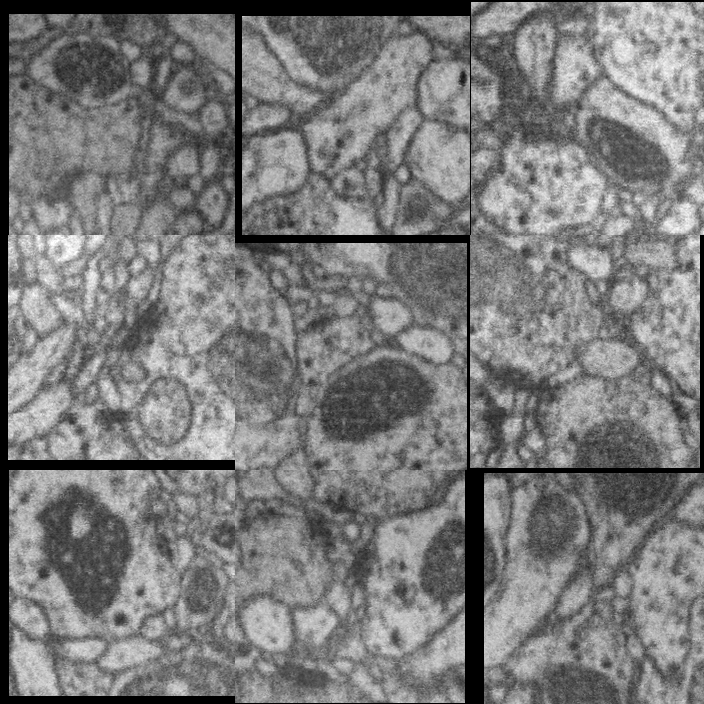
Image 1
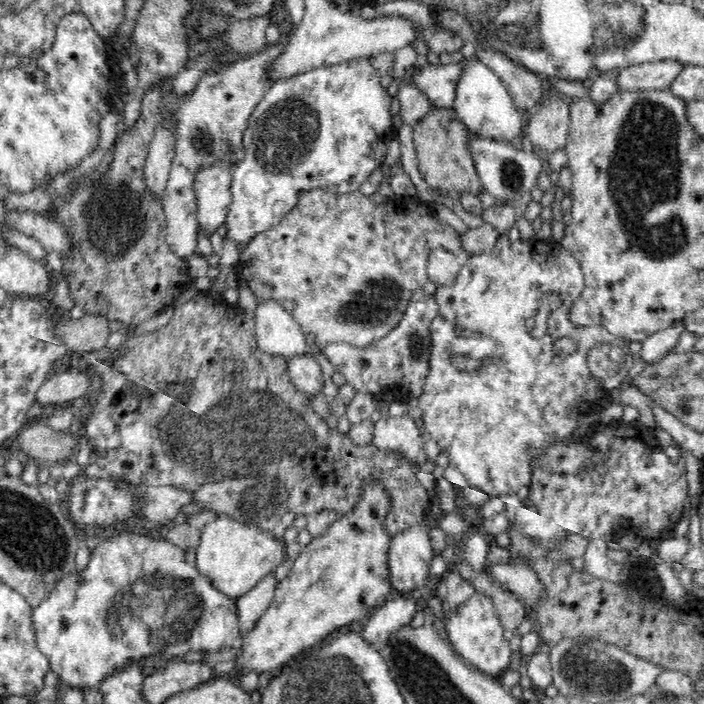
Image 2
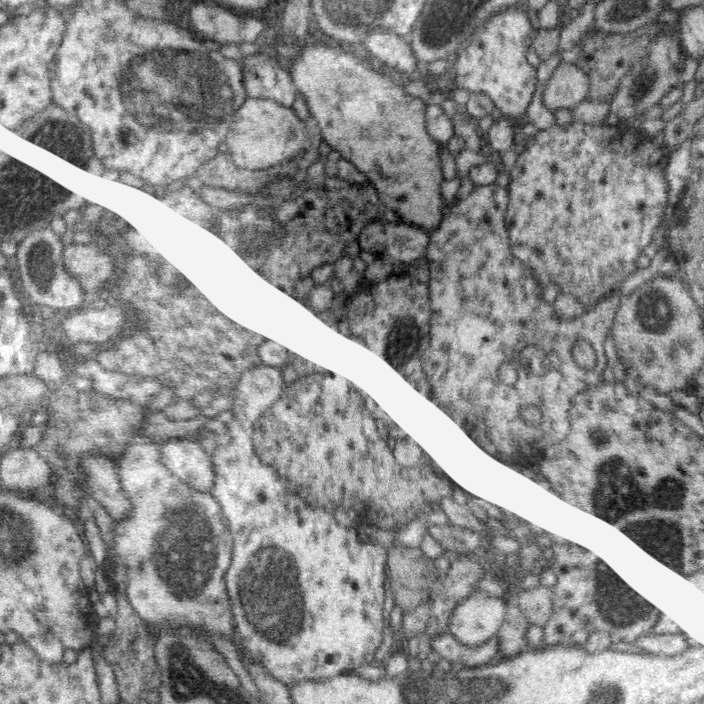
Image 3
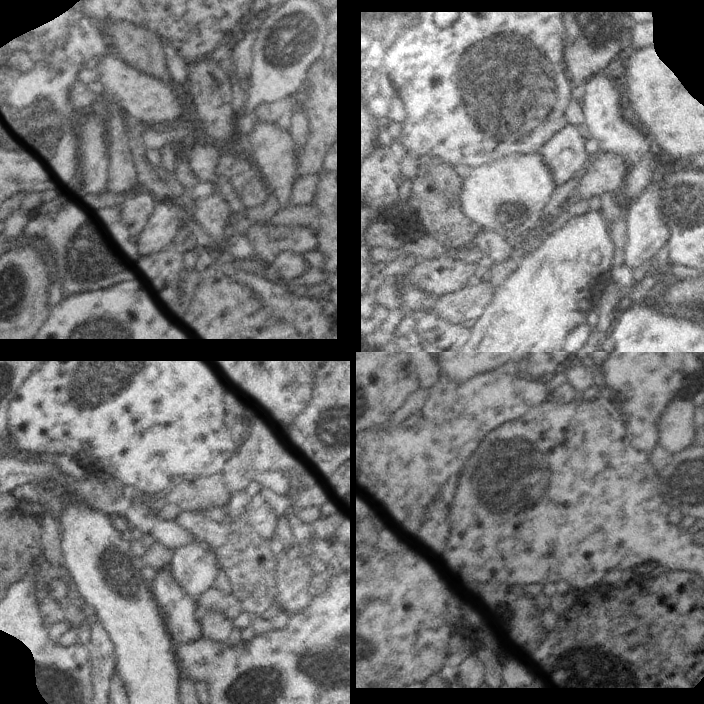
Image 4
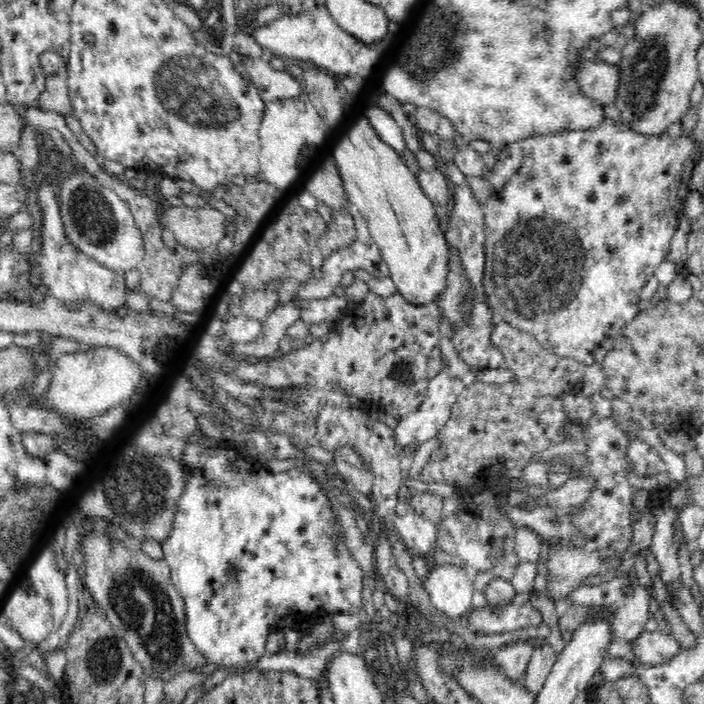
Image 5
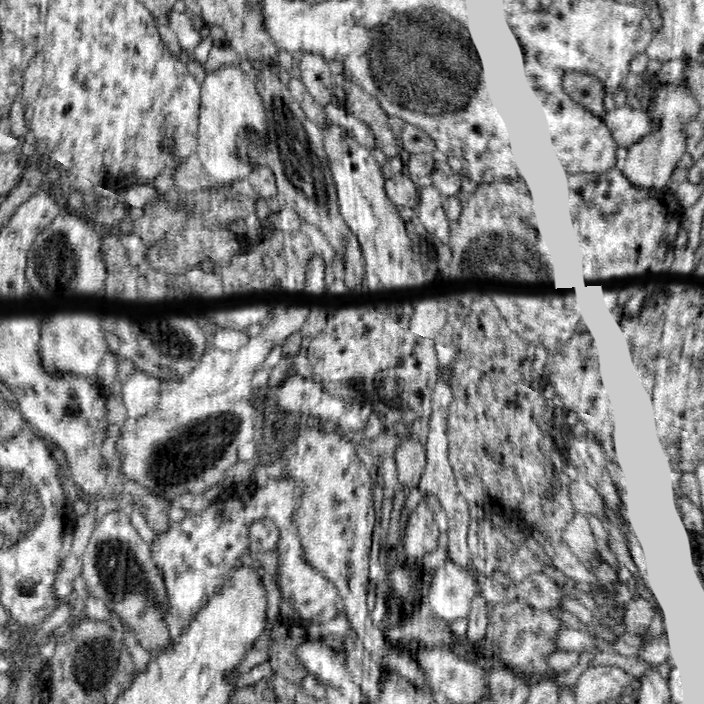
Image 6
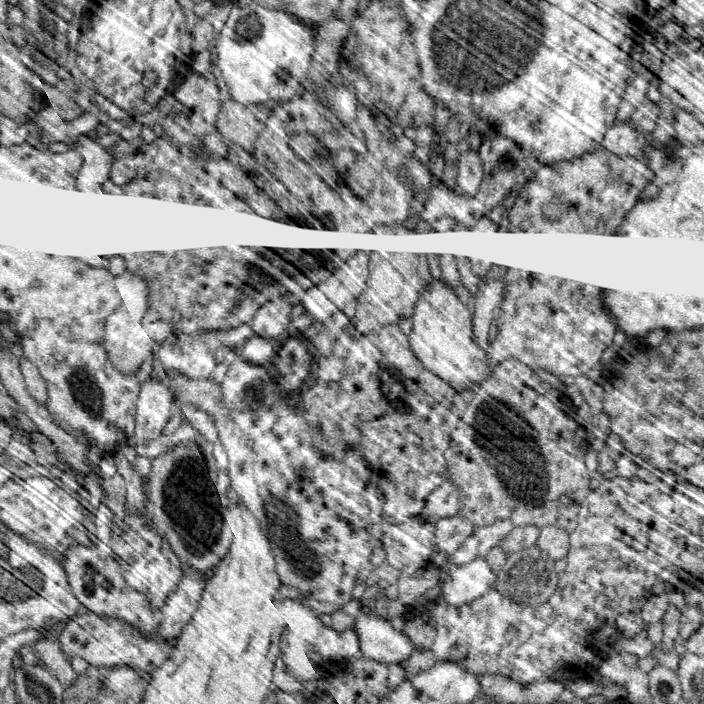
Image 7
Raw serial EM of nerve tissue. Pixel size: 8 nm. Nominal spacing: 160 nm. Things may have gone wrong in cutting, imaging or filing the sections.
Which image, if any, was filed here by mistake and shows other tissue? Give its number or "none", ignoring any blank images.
none

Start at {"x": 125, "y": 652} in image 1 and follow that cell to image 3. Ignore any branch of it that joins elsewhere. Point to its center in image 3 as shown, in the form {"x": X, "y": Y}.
{"x": 674, "y": 644}

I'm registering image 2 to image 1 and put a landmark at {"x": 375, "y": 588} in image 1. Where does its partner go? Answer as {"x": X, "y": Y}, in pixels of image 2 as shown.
{"x": 361, "y": 119}

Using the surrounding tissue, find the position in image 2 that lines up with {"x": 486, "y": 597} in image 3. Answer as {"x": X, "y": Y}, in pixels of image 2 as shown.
{"x": 504, "y": 137}

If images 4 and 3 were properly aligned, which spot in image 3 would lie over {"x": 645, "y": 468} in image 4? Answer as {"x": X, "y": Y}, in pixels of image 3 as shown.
{"x": 600, "y": 125}

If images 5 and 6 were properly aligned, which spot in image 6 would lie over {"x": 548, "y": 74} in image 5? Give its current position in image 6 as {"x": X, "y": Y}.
{"x": 568, "y": 110}

